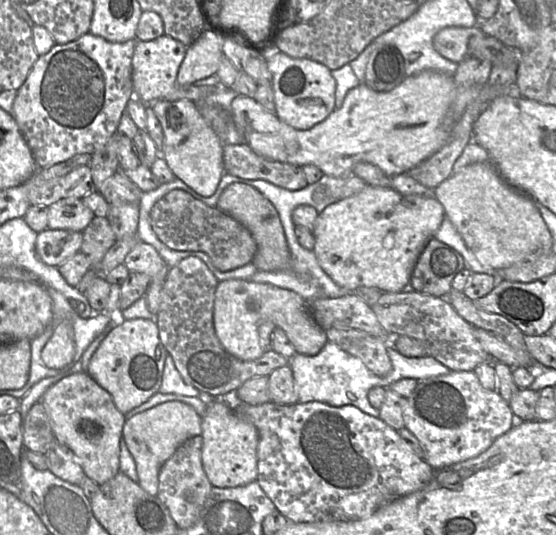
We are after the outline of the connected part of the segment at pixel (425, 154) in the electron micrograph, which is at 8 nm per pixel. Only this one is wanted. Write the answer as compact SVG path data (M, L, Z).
M423 71L406 76L394 89L378 92L360 83L351 89L341 108L335 109L324 121L308 130L297 130L260 105L254 98L238 94L231 103L231 115L236 129L242 135L243 143L255 153L267 159L297 166L313 164L324 175L347 178L353 175L358 162L368 162L379 167L386 175L394 176L409 170L438 152L449 140L454 121L449 116L455 99L453 77L435 71Z

